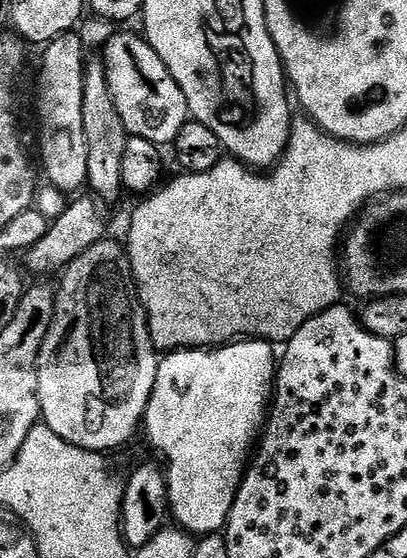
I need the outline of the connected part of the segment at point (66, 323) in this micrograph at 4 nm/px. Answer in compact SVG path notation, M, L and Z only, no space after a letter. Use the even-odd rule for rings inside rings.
M110 239L98 241L89 251L85 251L72 265L62 270L63 282L57 285L55 295L55 314L53 323L43 340L43 346L39 352L39 370L37 371L37 387L39 388L39 412L42 424L49 426L61 439L73 443L82 449L91 449L95 453L106 454L107 449L119 449L135 432L140 432L143 424L143 416L149 407L149 395L153 395L153 387L157 383L157 371L159 370L160 354L155 348L151 338L151 328L147 322L147 312L143 310L143 304L139 298L139 288L135 285L135 276L131 270L131 261L127 258L126 248Z

